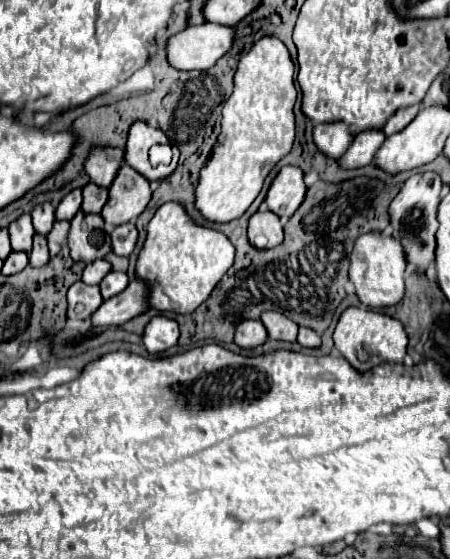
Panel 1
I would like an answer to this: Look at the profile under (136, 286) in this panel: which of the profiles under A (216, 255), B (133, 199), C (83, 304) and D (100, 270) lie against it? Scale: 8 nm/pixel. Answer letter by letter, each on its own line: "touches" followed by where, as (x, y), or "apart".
A: touches (146, 290)
B: apart
C: touches (97, 308)
D: apart

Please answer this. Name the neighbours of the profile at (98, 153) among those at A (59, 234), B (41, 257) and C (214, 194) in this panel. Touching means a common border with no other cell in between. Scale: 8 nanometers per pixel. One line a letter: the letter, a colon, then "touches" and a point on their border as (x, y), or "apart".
A: apart
B: apart
C: apart

